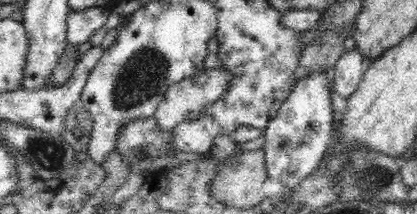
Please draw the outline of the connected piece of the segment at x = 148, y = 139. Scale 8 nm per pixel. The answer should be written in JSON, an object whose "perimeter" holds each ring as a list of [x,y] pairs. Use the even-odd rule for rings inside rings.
{"perimeter":[[[154,116],[134,121],[130,126],[124,126],[118,133],[116,151],[121,155],[123,161],[129,165],[133,173],[150,171],[158,173],[164,169],[172,169],[179,165],[176,159],[176,144],[172,140],[174,130],[162,130]]]}

